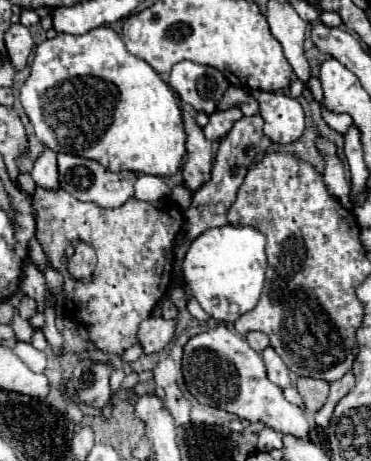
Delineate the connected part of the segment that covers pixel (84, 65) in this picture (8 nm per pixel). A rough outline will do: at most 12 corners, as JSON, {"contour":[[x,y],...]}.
{"contour":[[112,27],[38,45],[20,101],[56,153],[174,175],[180,99]]}

